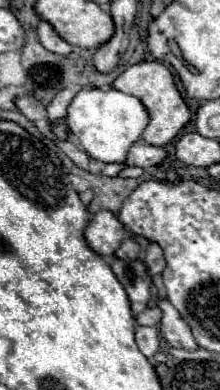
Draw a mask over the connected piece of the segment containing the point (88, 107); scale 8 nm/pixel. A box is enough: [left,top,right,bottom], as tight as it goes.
[66,89,148,163]

